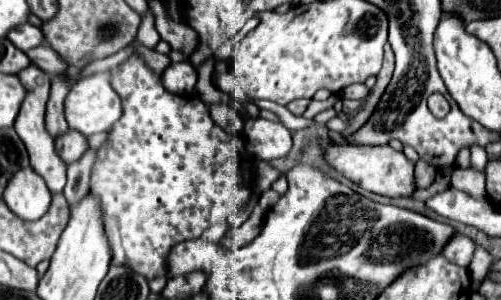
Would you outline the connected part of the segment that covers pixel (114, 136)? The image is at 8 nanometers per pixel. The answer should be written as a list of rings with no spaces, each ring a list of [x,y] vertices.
[[[137,54],[113,70],[111,84],[123,100],[123,116],[111,126],[107,140],[97,150],[89,192],[99,200],[103,210],[111,264],[127,266],[147,280],[169,276],[167,256],[171,248],[181,240],[199,238],[205,228],[221,222],[235,208],[235,192],[241,186],[235,152],[237,138],[211,120],[205,102],[197,96],[169,94],[161,78]]]

